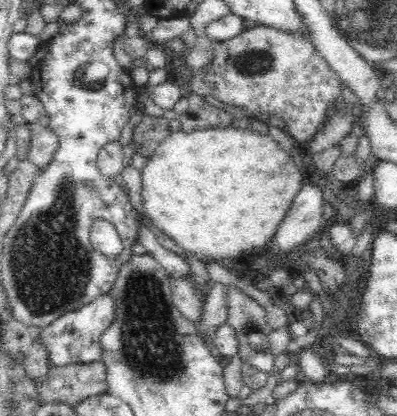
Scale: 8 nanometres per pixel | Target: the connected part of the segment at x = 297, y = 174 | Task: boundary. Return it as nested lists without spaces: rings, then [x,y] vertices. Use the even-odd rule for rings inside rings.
[[[235,126],[228,128],[207,128],[204,130],[194,130],[194,132],[176,131],[170,133],[158,148],[148,158],[146,165],[140,170],[142,177],[142,208],[144,213],[150,218],[152,224],[168,235],[177,246],[182,247],[185,251],[191,252],[199,256],[202,260],[217,260],[224,258],[237,257],[244,252],[248,253],[251,250],[258,251],[264,247],[276,234],[278,225],[282,222],[286,212],[290,208],[294,197],[299,194],[302,184],[306,180],[306,171],[298,169],[296,163],[286,150],[283,150],[280,145],[270,135],[266,133],[258,133],[252,128],[241,129]]]

